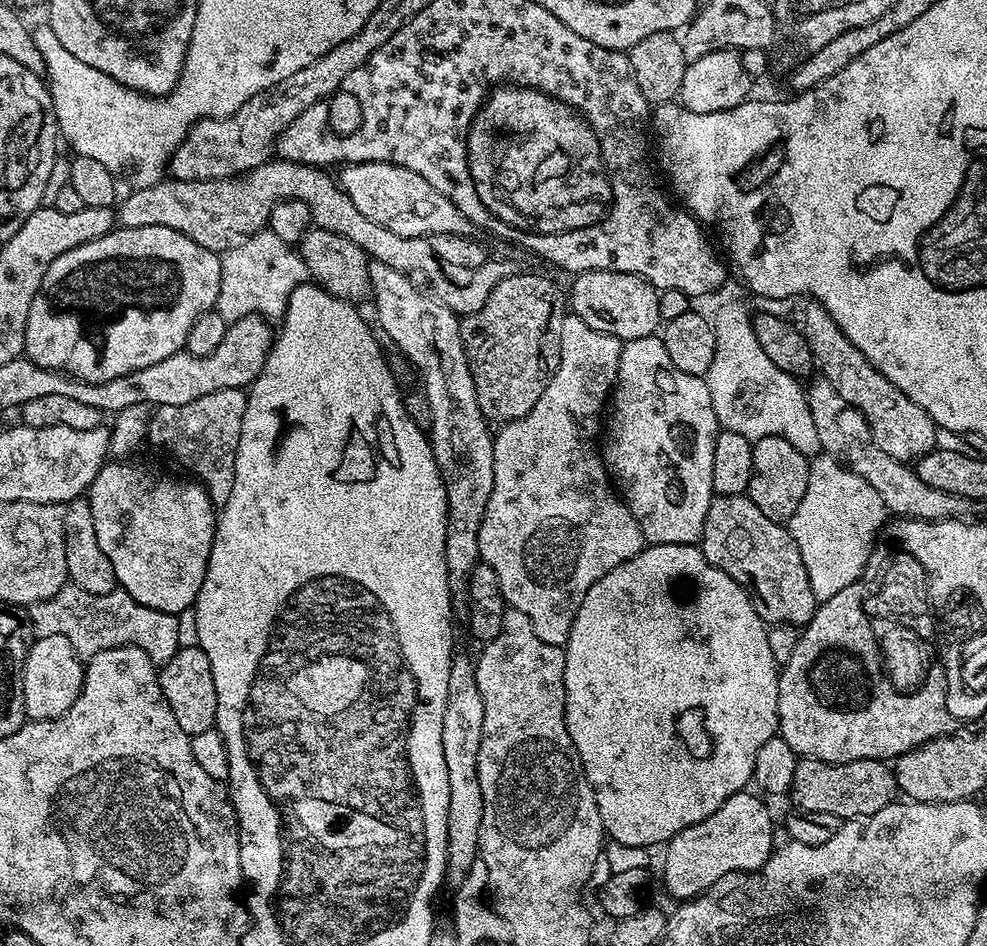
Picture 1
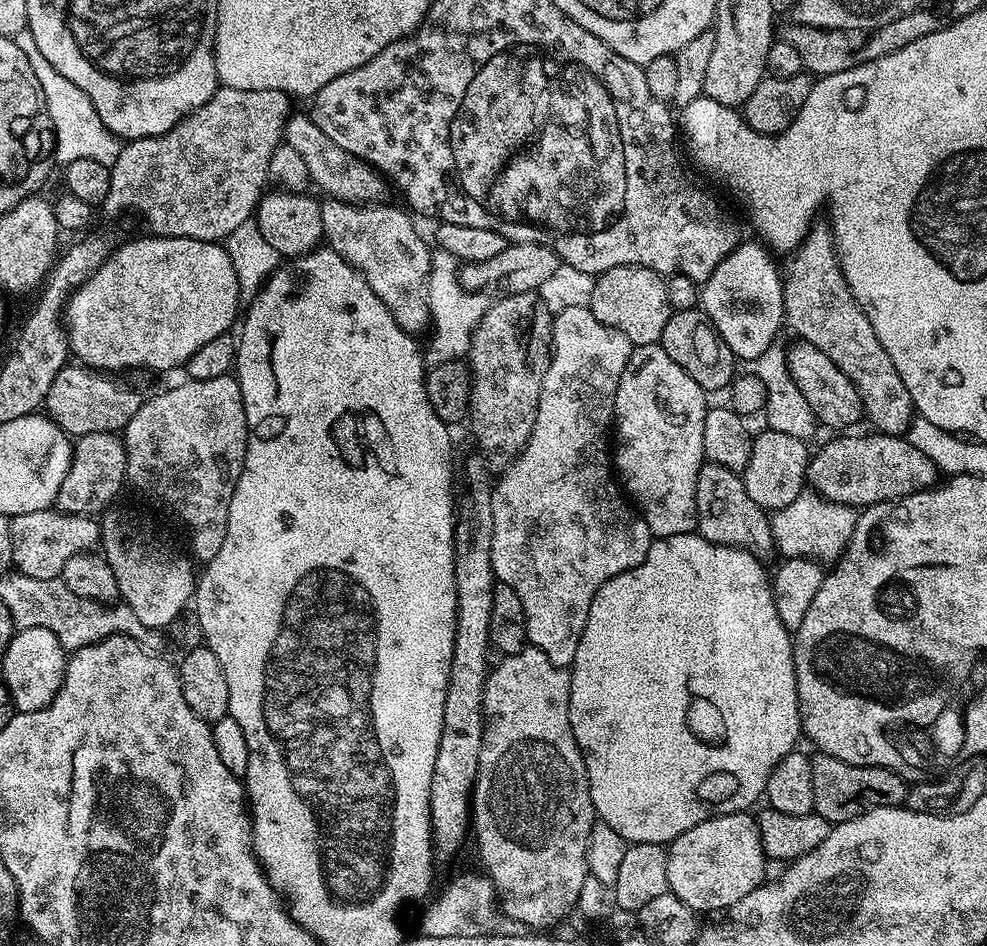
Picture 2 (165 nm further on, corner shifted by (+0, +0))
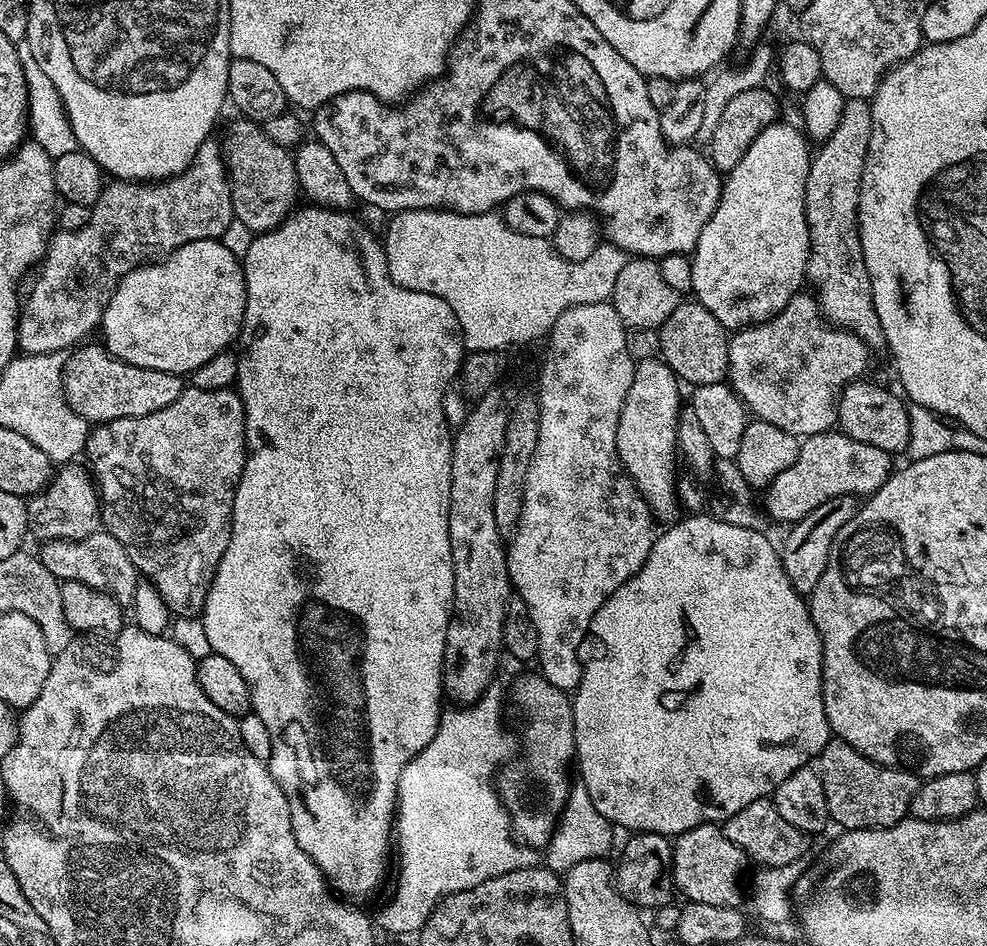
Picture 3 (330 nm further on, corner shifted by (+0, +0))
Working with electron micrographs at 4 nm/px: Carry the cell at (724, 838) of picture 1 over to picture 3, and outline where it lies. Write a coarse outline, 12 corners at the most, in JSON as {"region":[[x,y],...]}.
{"region":[[723,827],[675,837],[672,883],[685,901],[732,906],[746,857]]}

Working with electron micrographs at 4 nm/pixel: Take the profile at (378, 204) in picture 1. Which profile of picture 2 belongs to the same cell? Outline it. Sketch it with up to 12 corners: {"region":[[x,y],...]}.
{"region":[[289,115],[283,143],[327,197],[381,199],[385,177],[322,134],[311,115]]}

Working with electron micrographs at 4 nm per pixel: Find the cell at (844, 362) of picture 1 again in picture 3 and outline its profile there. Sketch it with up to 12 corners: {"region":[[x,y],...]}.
{"region":[[848,100],[812,156],[806,280],[829,324],[885,347],[858,198],[871,103]]}

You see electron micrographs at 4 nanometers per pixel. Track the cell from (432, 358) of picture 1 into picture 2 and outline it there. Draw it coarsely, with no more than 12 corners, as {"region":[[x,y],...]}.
{"region":[[320,200],[327,247],[398,326],[427,329],[432,265],[413,217]]}

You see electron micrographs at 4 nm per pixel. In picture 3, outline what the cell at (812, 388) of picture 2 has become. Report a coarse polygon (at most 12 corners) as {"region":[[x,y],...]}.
{"region":[[861,378],[844,387],[838,428],[854,442],[903,453],[908,404]]}

